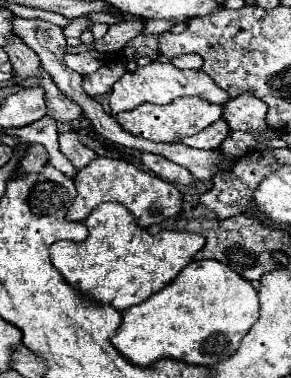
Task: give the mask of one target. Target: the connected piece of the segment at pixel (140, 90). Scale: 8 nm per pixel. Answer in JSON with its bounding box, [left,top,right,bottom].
[108,61,230,117]

